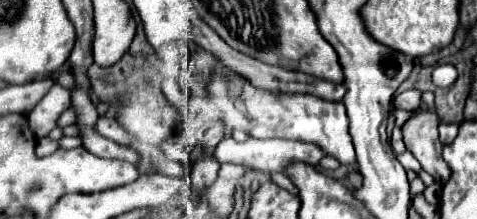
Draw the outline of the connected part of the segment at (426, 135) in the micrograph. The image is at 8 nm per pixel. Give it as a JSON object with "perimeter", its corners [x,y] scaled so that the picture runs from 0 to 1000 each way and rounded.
{"perimeter":[[[870,502],[870,521],[845,575],[845,648],[857,694],[883,740],[916,831],[933,840],[941,822],[941,758],[925,721],[929,658],[920,648],[925,530],[912,502]]]}

